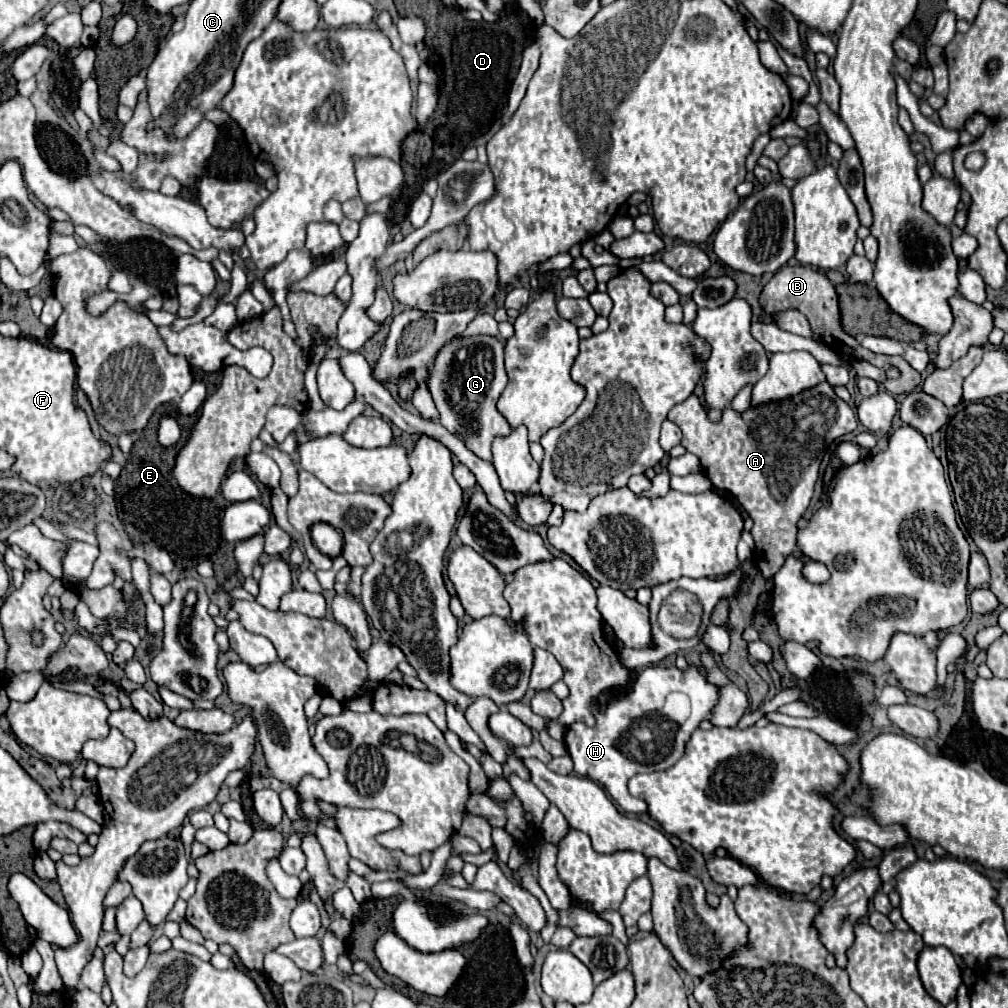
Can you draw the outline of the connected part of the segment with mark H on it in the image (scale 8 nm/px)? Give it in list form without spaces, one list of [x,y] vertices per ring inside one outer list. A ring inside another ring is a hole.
[[[689,666],[685,672],[679,668],[645,668],[623,692],[613,690],[607,694],[605,702],[595,702],[595,726],[587,726],[585,722],[575,722],[573,728],[567,726],[563,742],[567,746],[567,752],[571,750],[575,772],[583,778],[599,782],[621,806],[621,810],[631,814],[643,814],[647,810],[647,804],[629,794],[629,778],[641,772],[667,770],[679,758],[683,758],[685,744],[689,742],[701,720],[707,718],[707,712],[711,712],[715,696],[719,696],[719,688],[707,684],[703,670],[697,670],[693,666]],[[673,692],[685,694],[691,704],[691,712],[683,724],[677,724],[671,716],[663,714],[665,700]]]

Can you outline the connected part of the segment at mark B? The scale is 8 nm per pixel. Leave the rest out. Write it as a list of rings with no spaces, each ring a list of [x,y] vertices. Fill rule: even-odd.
[[[783,266],[763,288],[761,294],[761,306],[767,314],[775,314],[779,310],[787,310],[787,308],[799,308],[811,322],[811,328],[815,332],[815,336],[819,340],[825,340],[825,344],[835,350],[837,354],[849,354],[855,356],[859,360],[867,360],[873,366],[879,368],[891,368],[897,366],[901,370],[901,378],[897,380],[887,380],[885,382],[885,390],[891,392],[893,396],[897,394],[907,394],[911,390],[915,390],[917,386],[921,386],[921,374],[917,370],[913,370],[909,366],[909,362],[903,356],[883,356],[883,354],[873,354],[871,350],[863,348],[853,336],[849,336],[843,326],[841,326],[841,312],[839,312],[839,300],[837,300],[837,292],[833,288],[833,284],[829,282],[829,278],[825,276],[825,272],[819,272],[811,266]]]

